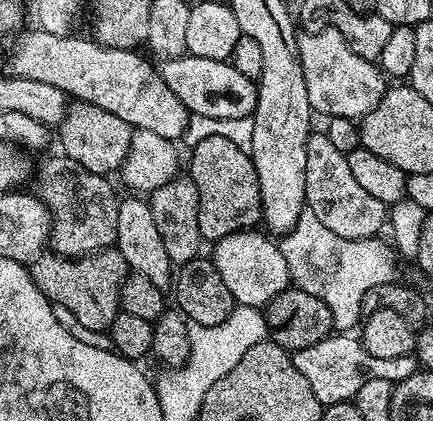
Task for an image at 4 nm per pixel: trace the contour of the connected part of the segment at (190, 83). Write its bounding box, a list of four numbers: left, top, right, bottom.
[158,54,257,120]

